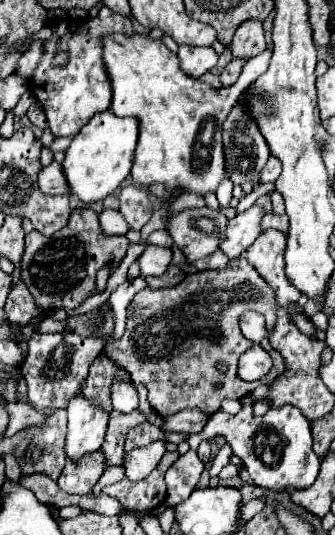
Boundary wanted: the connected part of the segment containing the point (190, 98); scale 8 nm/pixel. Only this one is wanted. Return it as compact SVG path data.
M147 34L105 36L103 60L113 84L111 112L117 116L137 116L141 120L141 136L131 170L133 184L141 188L163 184L169 194L175 190L197 192L199 196L215 192L217 186L229 178L221 124L227 120L247 84L267 70L269 58L271 50L261 52L245 62L233 86L213 88L201 78L187 76L179 66L179 56L167 50L161 40L153 40Z

